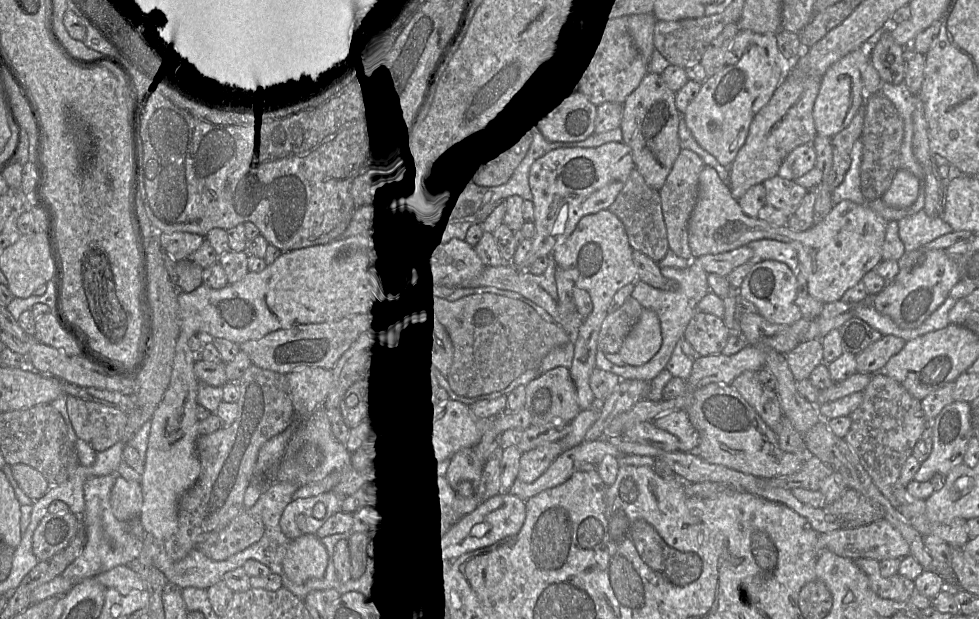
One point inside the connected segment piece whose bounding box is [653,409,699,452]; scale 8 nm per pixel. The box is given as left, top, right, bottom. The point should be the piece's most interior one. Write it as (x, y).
(677, 423)

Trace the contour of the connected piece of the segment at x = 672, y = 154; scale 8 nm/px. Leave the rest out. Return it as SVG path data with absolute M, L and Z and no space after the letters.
M648 72L622 105L623 112L620 123L622 140L631 149L634 168L638 170L650 188L659 192L681 151L678 128L682 114L676 108L675 92L666 86L659 74Z

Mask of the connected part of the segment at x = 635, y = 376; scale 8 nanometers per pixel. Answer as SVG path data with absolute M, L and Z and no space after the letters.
M693 258L690 261L689 266L684 269L662 267L661 273L668 280L674 280L677 283L677 290L666 291L653 288L647 283L637 280L634 283L634 289L631 295L642 305L643 308L653 310L658 315L662 334L662 345L660 350L653 358L651 358L651 360L642 366L624 365L622 367L609 362L606 359L605 354L598 350L595 359L596 368L611 372L617 375L621 380L643 380L647 382L650 382L659 375L662 370L666 369L666 365L677 342L683 338L688 323L698 311L698 303L710 292L710 289L707 281L708 274L702 268L698 258Z

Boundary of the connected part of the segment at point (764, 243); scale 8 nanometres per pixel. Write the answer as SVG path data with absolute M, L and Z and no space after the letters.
M760 239L752 241L747 246L753 250L753 256L748 262L751 265L766 260L779 261L785 263L797 276L798 254L790 244L772 239Z

